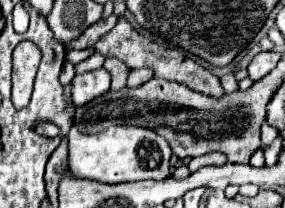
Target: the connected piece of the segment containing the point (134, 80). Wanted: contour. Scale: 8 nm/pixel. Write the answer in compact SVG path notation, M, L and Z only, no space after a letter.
M136 69L136 71L130 71L128 87L140 87L146 81L150 81L152 77L154 77L154 71L152 69Z

